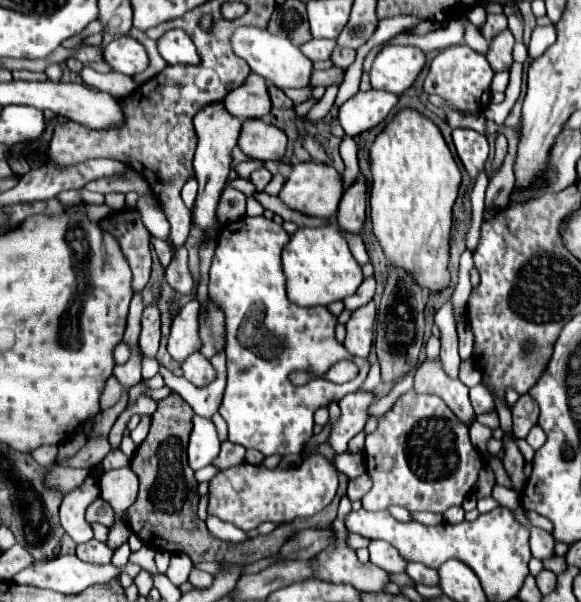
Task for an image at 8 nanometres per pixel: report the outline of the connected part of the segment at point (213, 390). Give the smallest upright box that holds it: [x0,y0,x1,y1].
[160,352,227,418]

